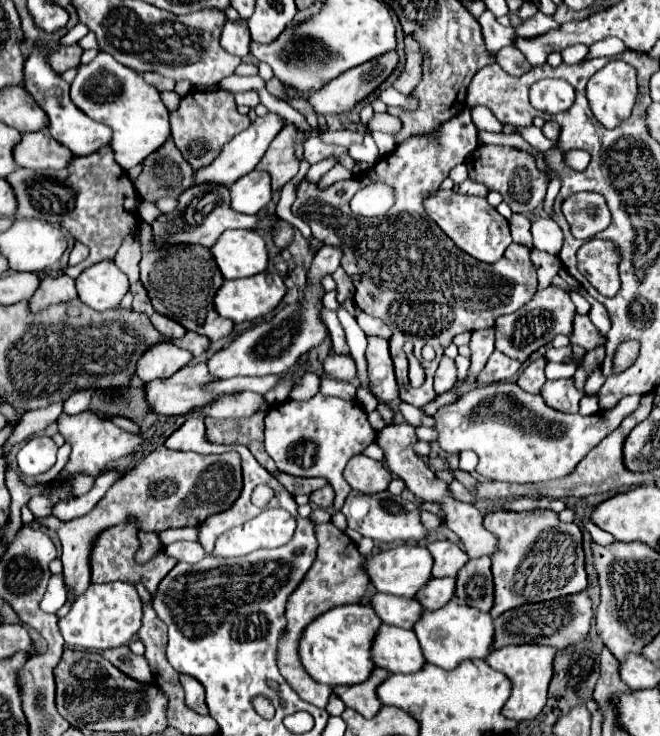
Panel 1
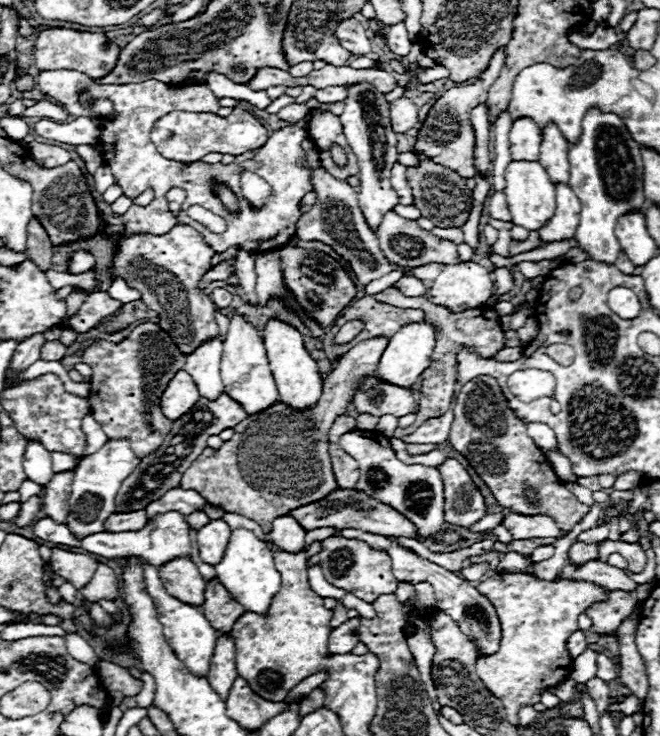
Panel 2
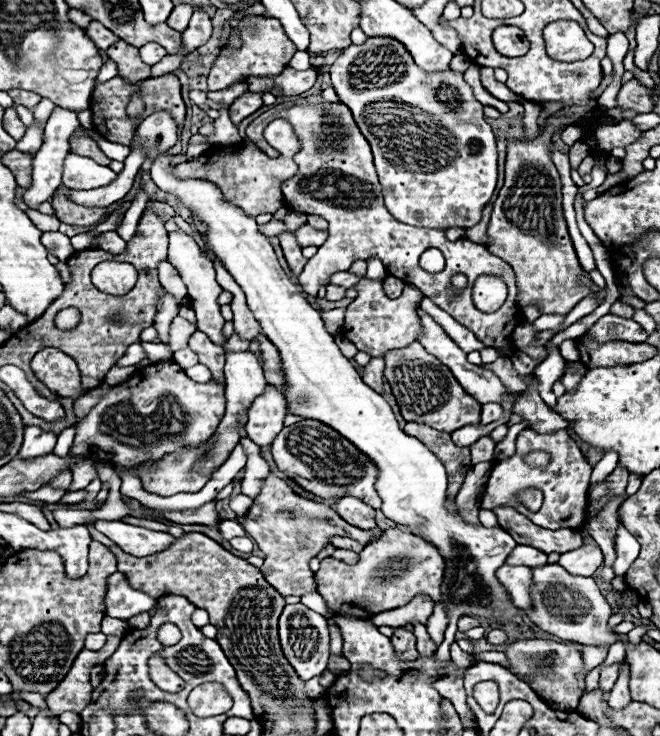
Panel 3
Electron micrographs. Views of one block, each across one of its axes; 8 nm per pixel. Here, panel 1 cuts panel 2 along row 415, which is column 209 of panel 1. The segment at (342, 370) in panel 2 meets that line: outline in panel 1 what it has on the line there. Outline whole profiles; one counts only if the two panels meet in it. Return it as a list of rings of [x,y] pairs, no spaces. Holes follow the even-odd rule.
[[[142,230],[142,262],[140,262],[140,280],[146,286],[154,310],[178,320],[186,330],[198,332],[206,336],[210,342],[216,342],[232,332],[232,322],[220,318],[212,306],[212,298],[216,290],[222,286],[224,278],[216,264],[212,262],[208,248],[202,246],[170,246],[156,250],[152,244],[148,246],[148,230]]]

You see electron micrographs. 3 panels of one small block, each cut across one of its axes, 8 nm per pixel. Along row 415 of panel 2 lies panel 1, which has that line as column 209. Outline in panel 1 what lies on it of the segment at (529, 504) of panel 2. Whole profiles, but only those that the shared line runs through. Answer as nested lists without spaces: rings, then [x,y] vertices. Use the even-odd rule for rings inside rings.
[[[156,446],[132,470],[128,470],[86,516],[63,522],[51,515],[38,519],[38,522],[55,530],[60,538],[64,584],[66,590],[74,590],[72,596],[74,602],[74,598],[84,594],[86,588],[90,586],[88,546],[92,546],[92,538],[96,538],[96,534],[104,530],[104,526],[122,524],[126,522],[128,516],[138,518],[138,528],[144,532],[162,532],[166,528],[198,526],[200,522],[204,522],[204,518],[208,518],[208,514],[226,510],[238,498],[240,490],[242,490],[242,474],[240,474],[240,456],[236,452],[204,456]]]

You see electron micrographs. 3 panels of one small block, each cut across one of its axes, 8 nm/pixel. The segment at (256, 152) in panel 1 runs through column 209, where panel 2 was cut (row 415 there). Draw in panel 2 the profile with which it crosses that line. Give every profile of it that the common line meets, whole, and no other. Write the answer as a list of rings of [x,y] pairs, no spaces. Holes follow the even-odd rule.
[[[184,370],[176,372],[176,376],[170,380],[168,388],[164,390],[164,394],[160,398],[162,414],[170,420],[178,420],[194,406],[194,402],[198,398],[200,398],[200,392],[198,392],[192,376]]]

